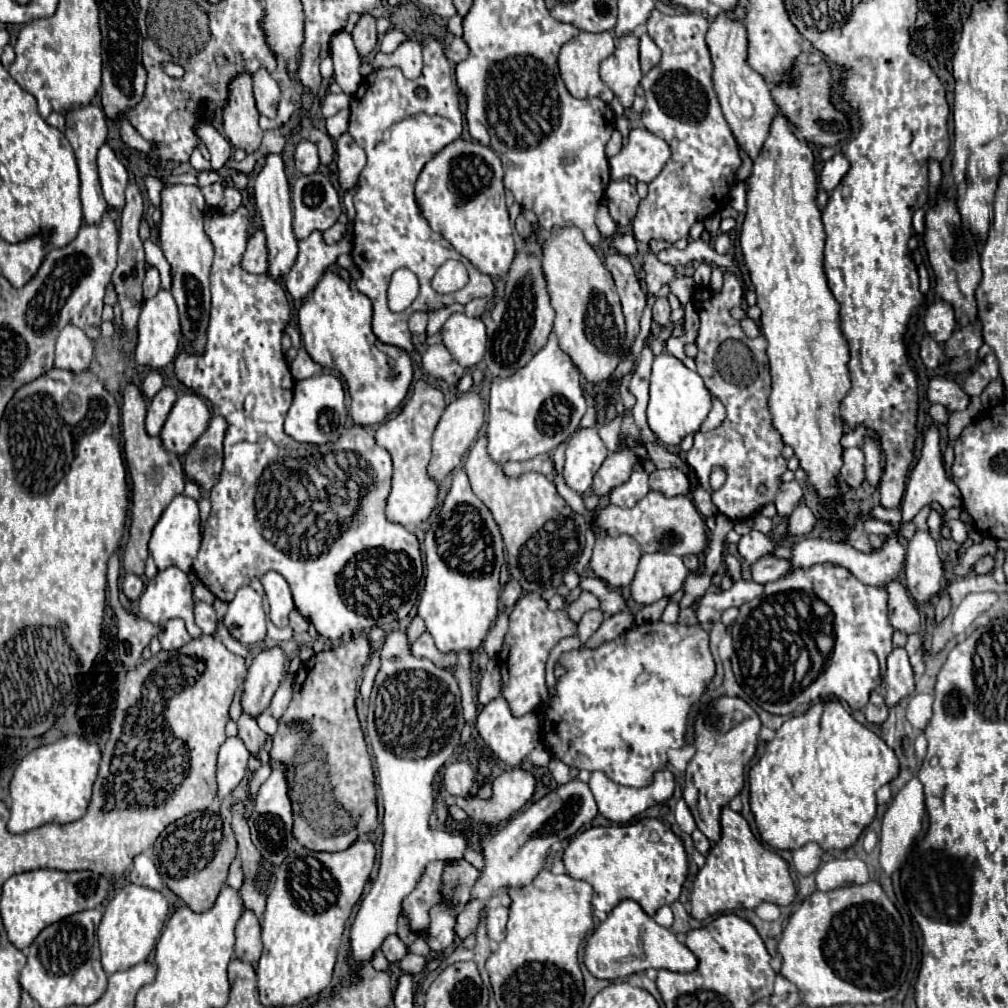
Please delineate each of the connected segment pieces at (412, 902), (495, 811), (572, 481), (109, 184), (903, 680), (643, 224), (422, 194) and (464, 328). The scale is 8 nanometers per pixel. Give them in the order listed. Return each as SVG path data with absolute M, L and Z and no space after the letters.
M430 861L426 865L426 871L418 887L402 903L402 913L408 917L410 929L418 935L428 933L428 925L430 925L428 911L432 909L432 905L444 901L440 887L442 887L442 873L446 865L448 861Z
M520 767L508 769L502 775L498 775L492 783L492 797L488 801L472 799L467 801L462 797L448 796L446 804L461 807L474 823L486 823L486 825L498 825L500 821L508 819L514 811L518 811L526 801L532 797L536 787L534 775L522 771Z
M596 427L578 429L566 447L566 463L562 471L566 485L580 495L586 493L592 485L594 473L600 469L606 455L608 449L604 447Z
M104 143L98 149L98 175L100 175L100 185L104 191L104 199L108 205L114 209L124 207L124 189L128 183L128 171L122 165L122 161L114 155L114 151Z
M894 649L888 655L886 675L882 677L880 695L886 699L886 705L896 705L902 697L914 693L914 673L908 661L906 649Z
M656 9L652 11L646 23L648 35L662 49L662 59L654 69L650 69L642 77L642 87L646 91L646 107L642 111L642 123L650 133L658 135L670 145L672 157L666 163L664 171L648 185L648 197L640 201L638 213L632 221L634 237L640 243L648 243L650 239L664 239L670 243L686 239L692 223L702 221L708 215L726 207L730 191L736 183L736 169L740 167L742 159L738 153L738 145L732 137L732 131L724 121L718 97L712 87L712 59L704 41L708 25L710 25L708 19L698 13L680 13L670 17Z
M464 139L446 145L424 165L416 181L416 201L432 231L448 239L478 271L488 273L490 277L508 275L516 247L512 227L510 239L504 235L510 219L502 185L502 163L490 147Z
M452 313L444 323L442 343L450 351L452 359L462 367L474 367L482 361L488 337L482 319L468 317L464 313Z

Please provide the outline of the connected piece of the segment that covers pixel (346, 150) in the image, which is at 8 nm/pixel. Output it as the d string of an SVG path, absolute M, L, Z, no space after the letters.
M344 133L338 141L336 141L336 151L338 151L338 183L342 191L348 191L356 185L360 171L366 165L366 153L362 147L358 147L354 143L354 139Z

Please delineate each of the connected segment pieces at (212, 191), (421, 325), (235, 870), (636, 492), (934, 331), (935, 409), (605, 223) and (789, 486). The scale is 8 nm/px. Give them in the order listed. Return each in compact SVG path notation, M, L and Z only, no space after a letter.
M218 183L202 187L202 193L204 193L204 199L210 207L218 207L218 203L222 201L222 187Z
M416 311L410 317L410 331L420 335L420 333L426 331L426 323L428 323L428 313L426 311Z
M236 857L230 865L230 873L228 873L228 881L226 881L232 889L240 889L242 887L242 867L240 867L240 859Z
M632 473L624 485L610 491L610 503L618 507L634 507L650 491L646 473Z
M936 301L934 305L928 307L924 323L926 323L926 331L930 333L930 337L938 341L940 345L944 345L956 327L954 311L946 301Z
M930 405L928 415L930 415L930 419L932 419L936 425L948 425L950 411L948 411L944 405Z
M602 203L600 209L598 209L596 225L598 225L598 229L600 229L600 233L602 233L604 237L614 237L614 235L616 235L616 223L614 223L614 219L612 219L610 213L608 213L608 205L606 205L606 203Z
M798 481L782 483L774 501L778 515L788 517L794 511L794 507L800 503L800 499L802 499L802 487L798 485Z

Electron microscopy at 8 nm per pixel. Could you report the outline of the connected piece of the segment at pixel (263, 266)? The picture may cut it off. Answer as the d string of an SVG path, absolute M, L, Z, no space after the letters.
M256 231L247 243L241 266L254 274L266 274L268 270L268 255L266 255L266 238L262 231Z

